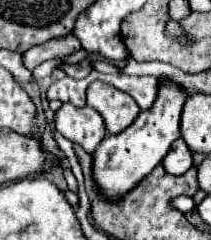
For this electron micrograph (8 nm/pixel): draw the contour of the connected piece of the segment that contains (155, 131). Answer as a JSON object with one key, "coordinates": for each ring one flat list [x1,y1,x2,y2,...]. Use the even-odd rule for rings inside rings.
{"coordinates":[[161,78,159,82,159,96,153,108,141,112,123,132,103,138,93,154,93,180,105,200,119,202,127,192,131,192,131,188,135,188,135,184,139,184,139,180,143,180,163,160,171,148,171,142,181,136,179,118,185,104,185,92,167,78]]}

